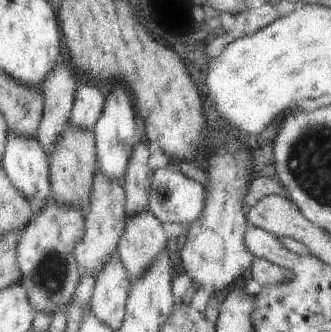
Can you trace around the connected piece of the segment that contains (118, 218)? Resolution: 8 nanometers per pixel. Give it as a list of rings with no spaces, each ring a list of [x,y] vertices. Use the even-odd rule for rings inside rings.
[[[100,170],[95,171],[91,195],[89,195],[89,207],[84,214],[85,233],[79,239],[79,243],[75,243],[73,251],[76,264],[81,273],[97,275],[105,267],[107,261],[111,259],[111,255],[116,253],[117,243],[119,243],[119,239],[123,235],[123,229],[125,229],[125,201],[122,179],[107,179]]]

